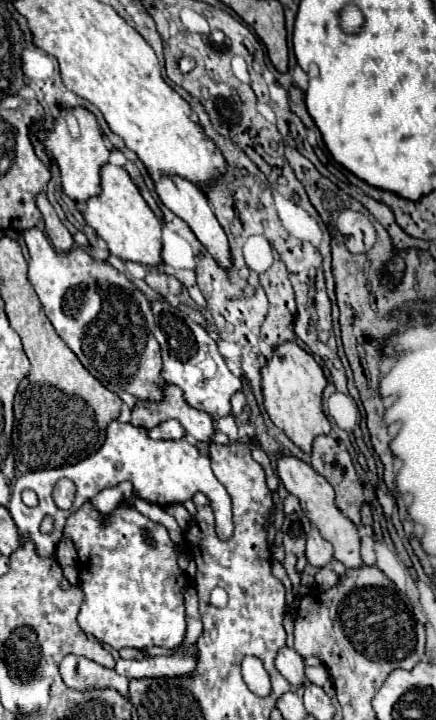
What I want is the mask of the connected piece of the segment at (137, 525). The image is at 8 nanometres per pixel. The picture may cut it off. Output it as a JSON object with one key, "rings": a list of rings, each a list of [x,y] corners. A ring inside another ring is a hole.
{"rings":[[[88,500],[68,518],[64,540],[72,540],[78,552],[78,584],[84,592],[78,624],[86,634],[94,634],[96,640],[110,644],[116,650],[124,646],[180,646],[186,630],[182,590],[188,584],[188,578],[176,564],[174,542],[162,524],[152,522],[136,508],[122,504],[102,516],[92,506],[92,500]],[[144,530],[156,540],[154,546],[144,542]]]}

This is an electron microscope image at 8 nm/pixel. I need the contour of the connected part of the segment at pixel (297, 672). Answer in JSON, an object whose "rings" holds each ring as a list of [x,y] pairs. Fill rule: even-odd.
{"rings":[[[288,646],[280,648],[278,654],[276,654],[276,662],[274,662],[274,664],[276,664],[276,670],[278,670],[290,684],[300,686],[302,682],[306,682],[304,662],[302,662],[302,656],[300,656],[296,650],[292,650],[292,648],[288,648]]]}

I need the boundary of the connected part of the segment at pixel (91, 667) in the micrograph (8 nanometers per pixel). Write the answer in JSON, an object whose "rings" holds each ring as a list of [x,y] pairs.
{"rings":[[[68,654],[62,662],[60,662],[60,676],[64,680],[64,684],[72,690],[106,690],[106,688],[114,688],[120,694],[128,694],[128,678],[116,674],[110,668],[102,668],[100,664],[84,658],[84,656],[76,656],[76,654]]]}

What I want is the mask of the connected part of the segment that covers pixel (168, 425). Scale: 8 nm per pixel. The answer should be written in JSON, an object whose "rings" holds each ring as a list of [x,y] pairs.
{"rings":[[[166,420],[166,422],[160,422],[158,426],[150,428],[148,436],[154,440],[178,440],[184,436],[184,428],[176,420]]]}

